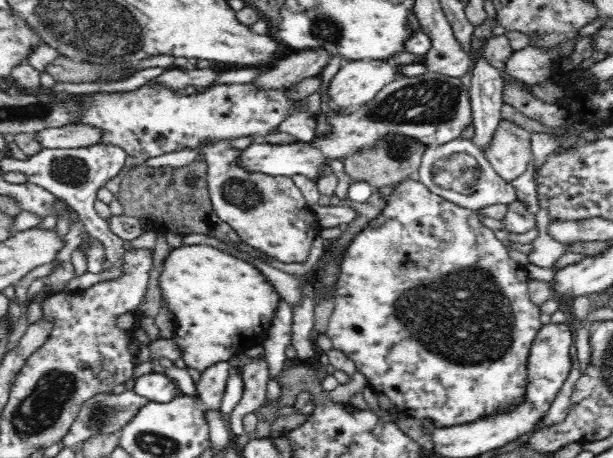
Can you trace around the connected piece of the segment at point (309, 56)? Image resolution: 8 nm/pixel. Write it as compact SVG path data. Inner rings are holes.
M326 48L296 50L255 79L254 84L260 88L285 90L304 78L320 76L332 56Z

